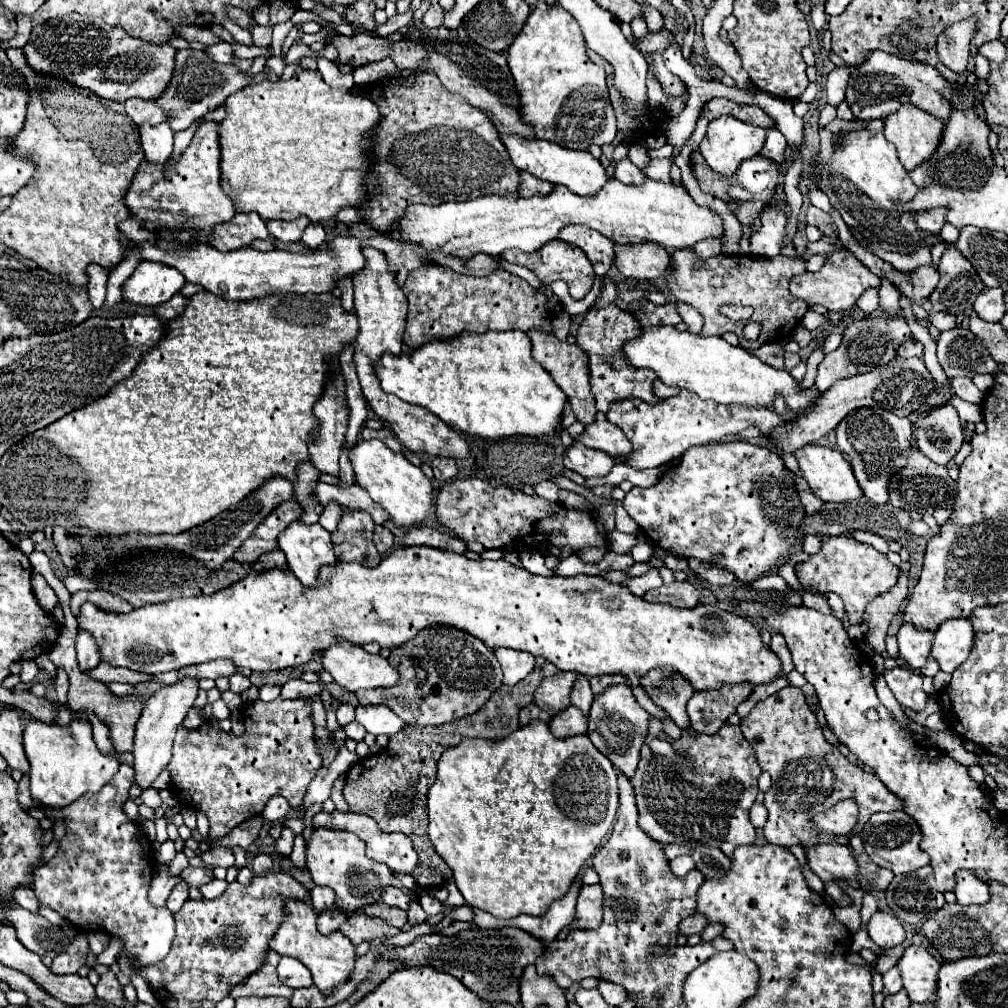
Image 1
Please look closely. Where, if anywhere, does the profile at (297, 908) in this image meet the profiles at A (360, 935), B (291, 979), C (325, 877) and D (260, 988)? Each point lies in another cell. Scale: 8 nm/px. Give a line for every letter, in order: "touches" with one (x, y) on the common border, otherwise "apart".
A: touches (347, 937)
B: touches (302, 963)
C: apart
D: touches (275, 951)

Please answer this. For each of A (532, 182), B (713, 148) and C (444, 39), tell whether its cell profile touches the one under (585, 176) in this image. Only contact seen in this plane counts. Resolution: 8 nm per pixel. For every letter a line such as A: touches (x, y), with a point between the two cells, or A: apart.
A: touches (538, 178)
B: apart
C: touches (518, 135)

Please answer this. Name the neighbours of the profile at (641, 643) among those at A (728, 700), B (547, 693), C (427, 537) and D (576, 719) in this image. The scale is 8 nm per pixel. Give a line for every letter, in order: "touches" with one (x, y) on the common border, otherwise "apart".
A: touches (726, 684)
B: touches (569, 671)
C: touches (436, 548)
D: apart

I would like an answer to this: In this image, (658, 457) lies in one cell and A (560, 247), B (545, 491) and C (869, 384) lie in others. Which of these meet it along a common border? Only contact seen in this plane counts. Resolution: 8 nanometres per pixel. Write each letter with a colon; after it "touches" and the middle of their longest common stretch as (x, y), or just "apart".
A: apart
B: apart
C: touches (777, 429)

